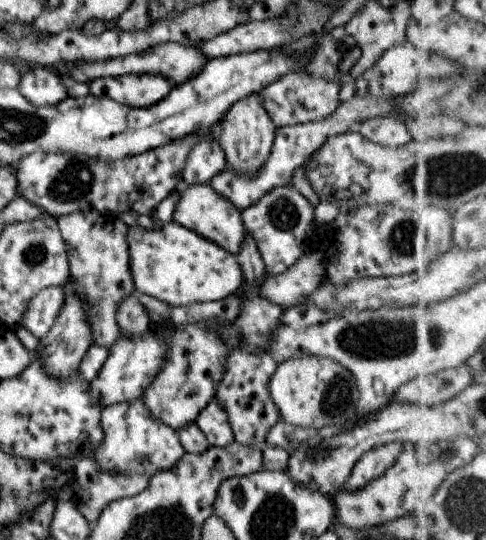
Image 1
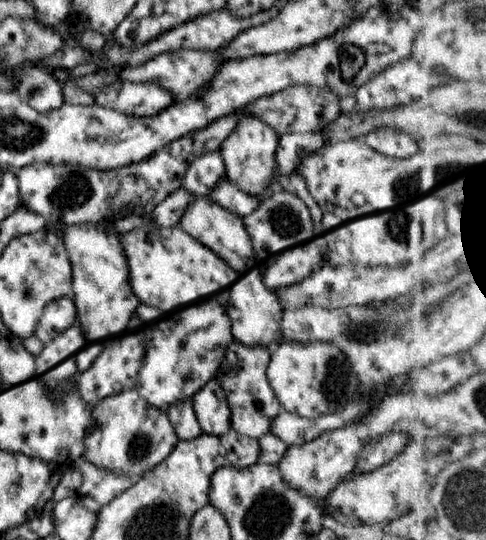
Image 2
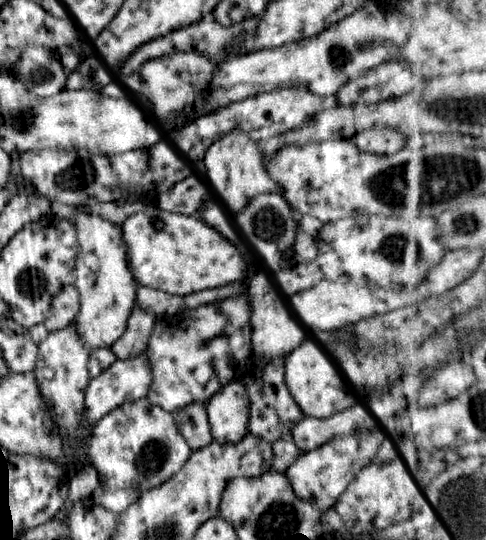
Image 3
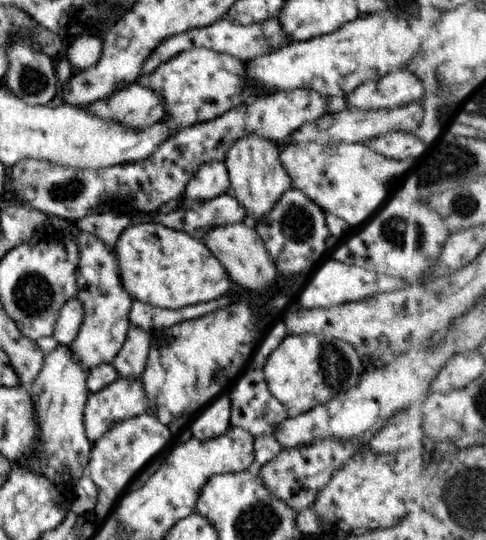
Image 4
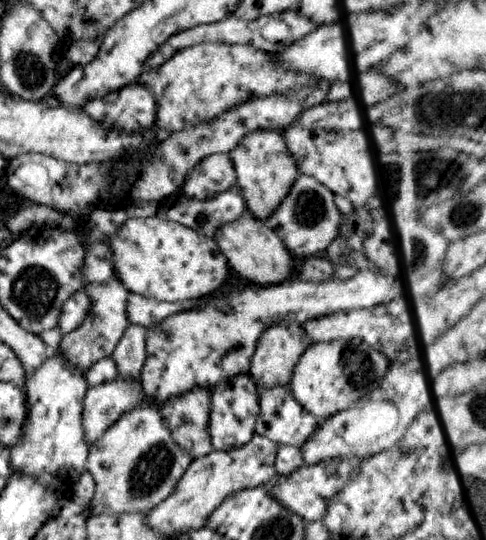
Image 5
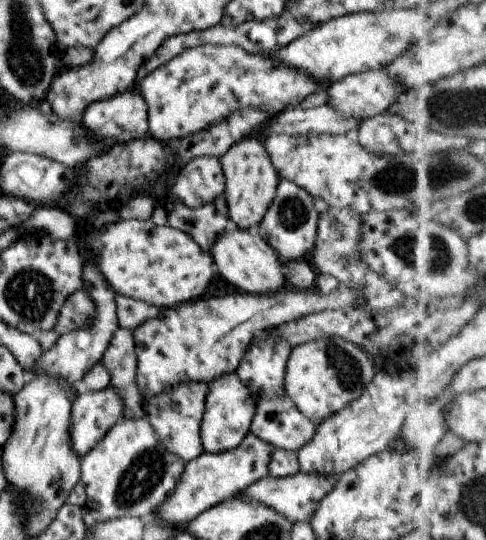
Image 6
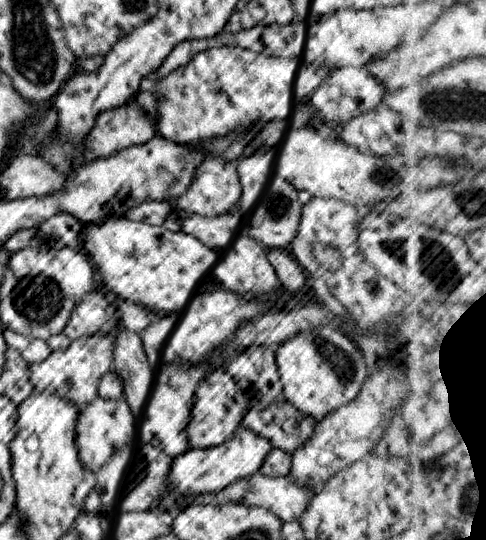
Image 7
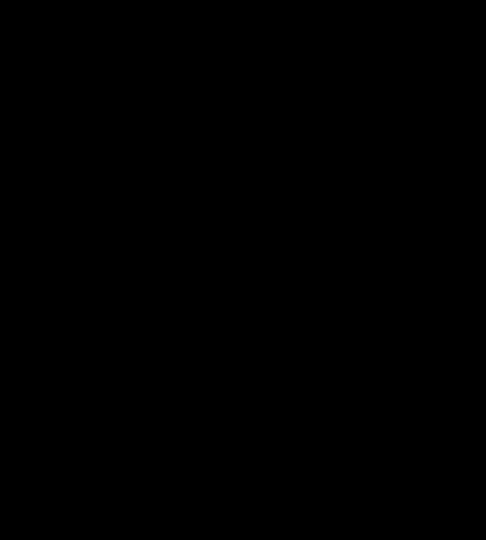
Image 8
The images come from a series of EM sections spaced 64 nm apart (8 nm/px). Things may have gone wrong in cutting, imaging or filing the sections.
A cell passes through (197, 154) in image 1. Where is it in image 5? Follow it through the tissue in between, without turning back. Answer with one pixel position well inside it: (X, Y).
(214, 176)

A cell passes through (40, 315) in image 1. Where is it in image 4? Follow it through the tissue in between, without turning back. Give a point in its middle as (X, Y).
(71, 318)

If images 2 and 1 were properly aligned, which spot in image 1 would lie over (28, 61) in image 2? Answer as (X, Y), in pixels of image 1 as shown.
(25, 55)

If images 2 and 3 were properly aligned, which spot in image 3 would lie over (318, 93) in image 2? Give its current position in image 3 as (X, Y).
(305, 92)

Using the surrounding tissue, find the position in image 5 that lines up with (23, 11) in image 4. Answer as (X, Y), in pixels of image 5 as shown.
(23, 7)

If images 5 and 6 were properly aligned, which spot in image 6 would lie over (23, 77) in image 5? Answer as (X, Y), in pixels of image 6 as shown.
(20, 78)

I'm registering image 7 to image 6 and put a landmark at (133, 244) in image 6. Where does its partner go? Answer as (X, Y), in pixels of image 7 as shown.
(142, 247)

